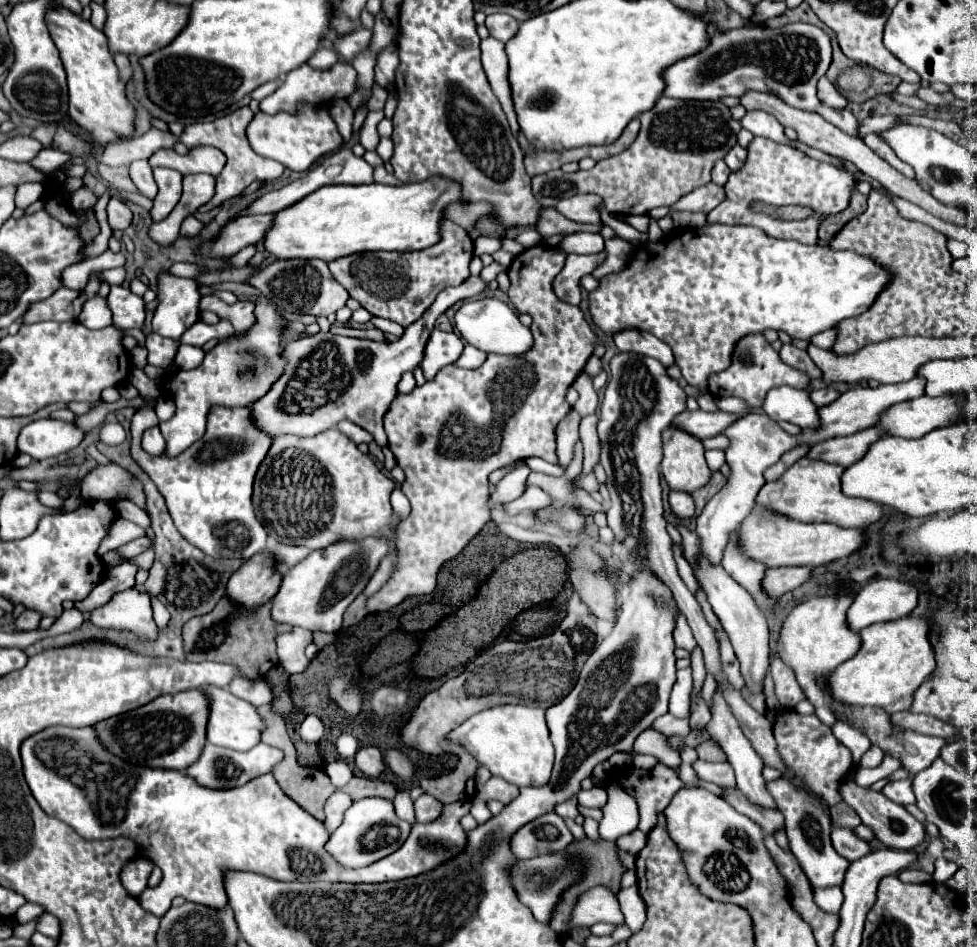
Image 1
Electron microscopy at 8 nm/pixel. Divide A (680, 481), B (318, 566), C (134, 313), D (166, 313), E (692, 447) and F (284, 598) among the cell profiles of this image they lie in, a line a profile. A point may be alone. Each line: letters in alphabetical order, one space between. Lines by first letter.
A E
B F
C
D

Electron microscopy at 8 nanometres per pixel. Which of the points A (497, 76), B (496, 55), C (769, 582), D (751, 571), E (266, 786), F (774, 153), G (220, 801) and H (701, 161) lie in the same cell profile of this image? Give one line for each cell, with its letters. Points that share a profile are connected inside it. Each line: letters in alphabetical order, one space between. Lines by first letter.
A B
C
D
E G
F
H

